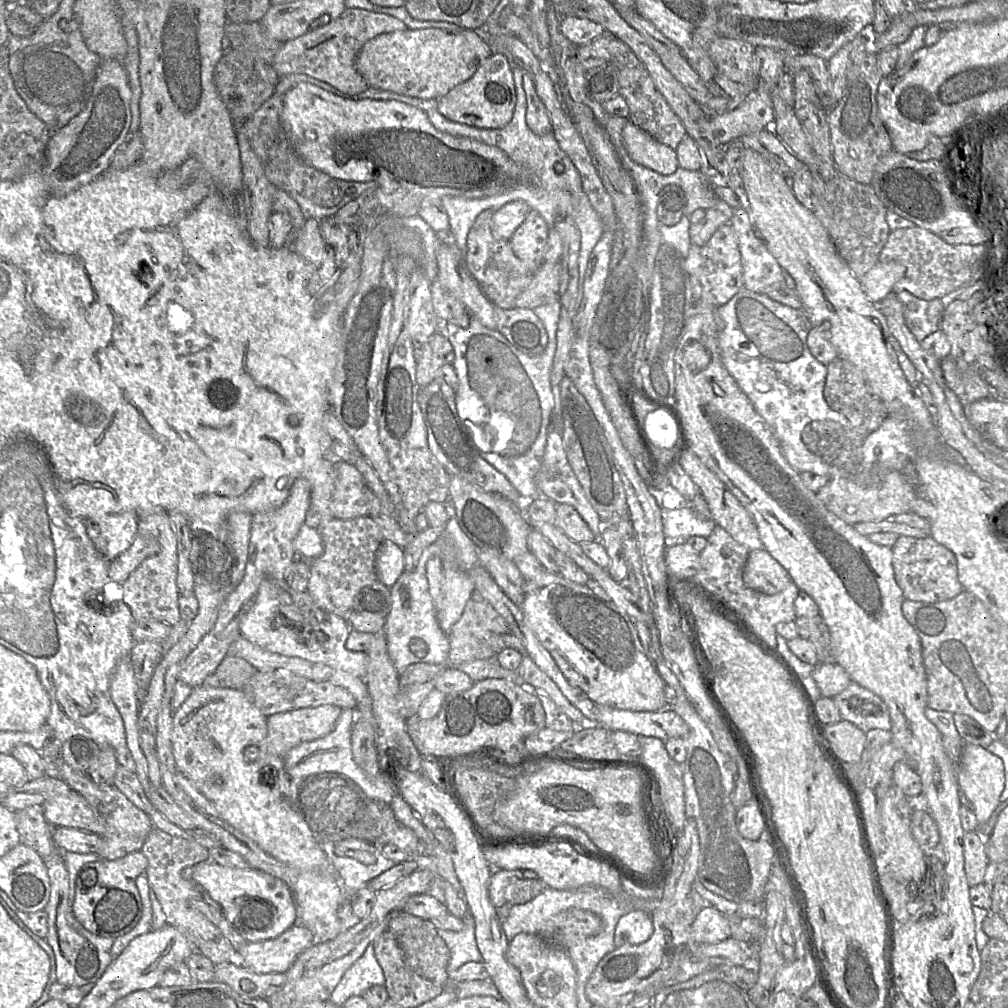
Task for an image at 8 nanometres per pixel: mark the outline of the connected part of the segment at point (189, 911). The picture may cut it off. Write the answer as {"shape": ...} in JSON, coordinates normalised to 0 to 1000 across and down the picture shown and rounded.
{"shape":[[[153,820],[148,826],[140,845],[145,849],[147,853],[147,859],[145,867],[149,881],[152,883],[156,892],[158,893],[162,906],[165,910],[166,917],[174,920],[179,924],[189,937],[192,944],[197,944],[207,950],[213,958],[218,956],[235,952],[235,945],[227,936],[227,934],[221,929],[219,924],[209,914],[207,914],[202,907],[198,904],[190,901],[187,894],[188,892],[200,892],[200,881],[190,873],[190,860],[194,857],[208,853],[207,844],[197,836],[187,833],[180,830],[171,829],[158,821]]]}

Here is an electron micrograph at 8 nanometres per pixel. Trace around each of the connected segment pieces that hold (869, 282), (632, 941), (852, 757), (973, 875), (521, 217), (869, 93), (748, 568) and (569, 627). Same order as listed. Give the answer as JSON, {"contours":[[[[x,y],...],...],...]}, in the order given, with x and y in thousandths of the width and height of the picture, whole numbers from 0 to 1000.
{"contours":[[[[889,259],[870,260],[857,274],[851,276],[861,297],[872,301],[885,291],[886,283],[899,270],[899,265]]],[[[626,903],[613,914],[610,923],[611,940],[633,938],[642,934],[649,924],[646,908],[638,903]]],[[[839,714],[819,719],[818,725],[826,745],[835,755],[853,756],[859,738],[858,726]]],[[[970,824],[957,825],[955,829],[956,863],[961,879],[976,876],[981,855],[978,832]]],[[[518,198],[507,199],[489,210],[487,227],[491,235],[503,238],[521,218],[526,205]]],[[[851,35],[844,41],[843,62],[839,74],[838,91],[826,108],[819,114],[823,129],[827,163],[830,170],[852,182],[863,183],[867,167],[872,158],[886,148],[882,131],[872,114],[870,104],[871,85],[875,79],[871,64],[871,53],[868,52],[868,40],[862,41],[857,35]]],[[[758,545],[743,548],[736,574],[742,583],[761,590],[775,587],[785,576],[777,562]]],[[[540,564],[531,573],[523,576],[520,575],[519,584],[520,595],[516,603],[519,607],[523,620],[531,628],[537,639],[547,647],[550,657],[553,659],[564,678],[568,681],[576,683],[581,688],[583,692],[591,699],[599,699],[626,705],[653,705],[664,700],[664,686],[662,681],[658,673],[651,665],[649,659],[639,647],[628,616],[624,613],[621,607],[612,602],[605,593],[597,594],[582,580],[569,578],[559,573],[556,568],[546,568]]]]}

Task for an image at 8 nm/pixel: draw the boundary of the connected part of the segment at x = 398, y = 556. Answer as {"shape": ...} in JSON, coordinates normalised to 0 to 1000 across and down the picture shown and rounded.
{"shape":[[[381,536],[373,553],[374,575],[387,585],[401,566],[400,546],[389,537]]]}

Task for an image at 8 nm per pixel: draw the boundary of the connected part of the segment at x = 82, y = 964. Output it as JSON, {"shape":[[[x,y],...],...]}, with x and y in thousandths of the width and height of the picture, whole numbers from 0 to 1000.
{"shape":[[[56,840],[54,846],[45,852],[50,873],[50,889],[43,902],[48,910],[48,925],[46,934],[51,938],[55,948],[56,971],[64,978],[81,979],[94,975],[113,952],[109,943],[104,943],[77,927],[67,916],[66,906],[71,906],[68,892],[68,870],[63,852],[63,844]]]}

